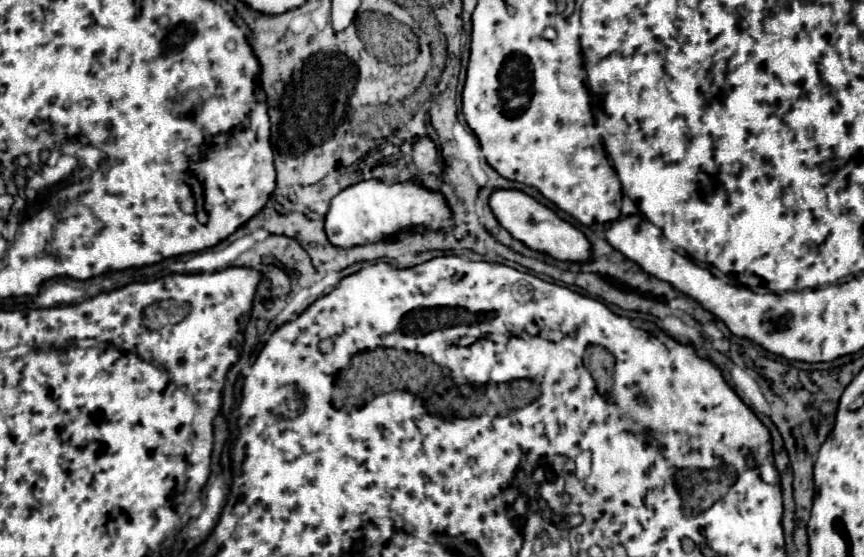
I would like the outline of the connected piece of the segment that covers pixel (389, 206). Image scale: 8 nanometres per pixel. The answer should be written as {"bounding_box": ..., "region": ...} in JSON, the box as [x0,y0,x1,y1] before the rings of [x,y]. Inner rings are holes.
{"bounding_box":[325,180,451,248],"region":[[[365,180],[341,190],[331,200],[325,214],[325,234],[333,246],[351,248],[395,236],[405,228],[423,230],[427,226],[435,230],[439,224],[447,224],[447,220],[451,220],[451,212],[447,212],[439,192],[427,192],[427,188],[419,188],[415,182],[387,186],[379,180]]]}

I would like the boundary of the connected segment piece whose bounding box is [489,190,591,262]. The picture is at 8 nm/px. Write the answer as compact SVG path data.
M495 190L489 196L489 206L491 206L495 218L499 220L499 224L503 224L503 228L513 238L521 240L529 248L539 250L539 252L547 252L547 254L551 254L557 260L571 260L571 262L589 260L591 244L583 236L583 232L577 230L575 226L571 226L569 222L561 220L551 208L539 204L529 194L525 194L521 190Z

